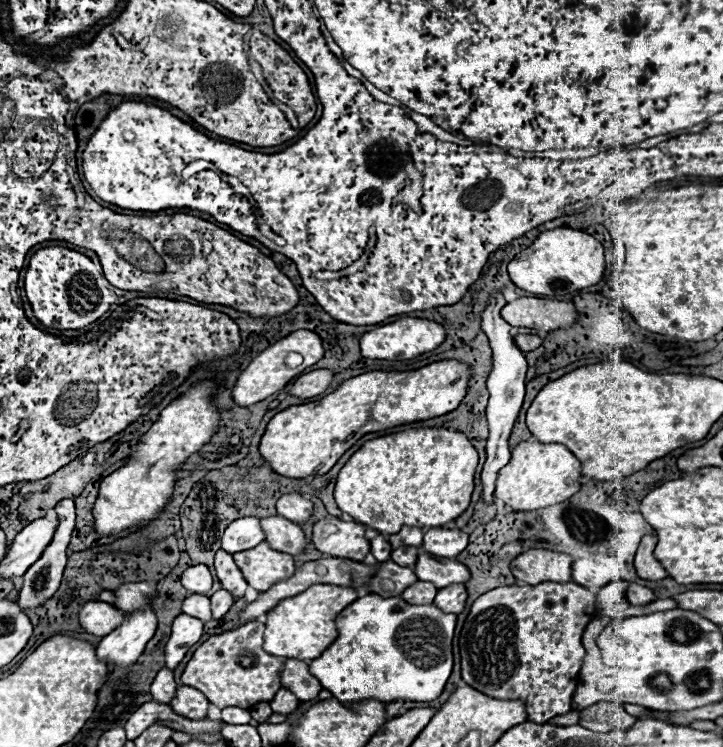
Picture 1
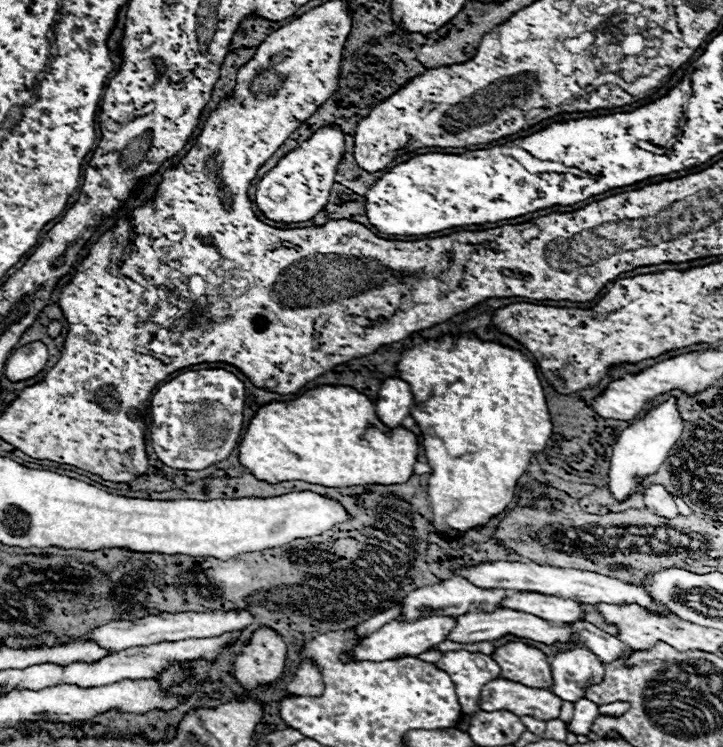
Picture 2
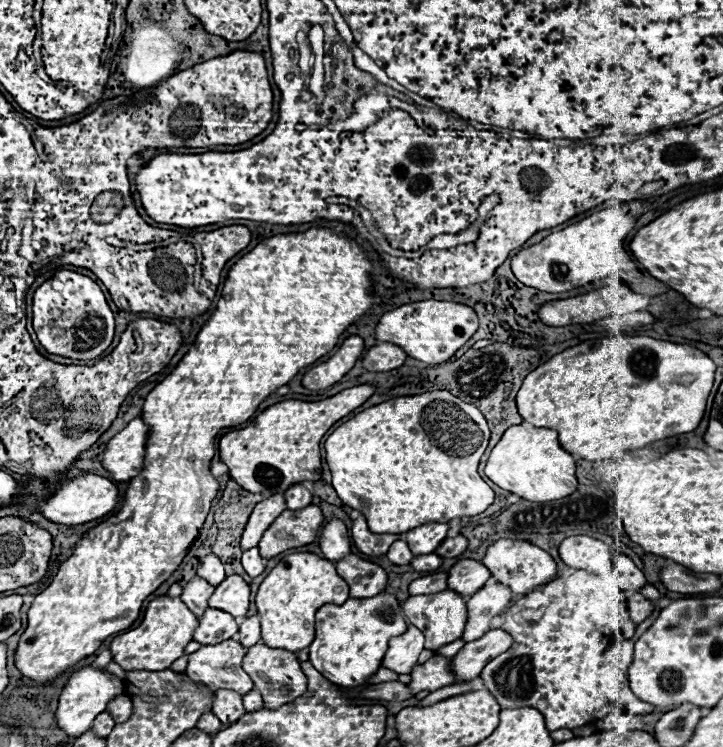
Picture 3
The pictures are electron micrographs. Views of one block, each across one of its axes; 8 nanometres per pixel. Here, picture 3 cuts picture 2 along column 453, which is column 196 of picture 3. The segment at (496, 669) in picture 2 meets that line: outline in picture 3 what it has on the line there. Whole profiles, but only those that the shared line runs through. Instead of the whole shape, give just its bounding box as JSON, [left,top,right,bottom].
[186,638,254,694]

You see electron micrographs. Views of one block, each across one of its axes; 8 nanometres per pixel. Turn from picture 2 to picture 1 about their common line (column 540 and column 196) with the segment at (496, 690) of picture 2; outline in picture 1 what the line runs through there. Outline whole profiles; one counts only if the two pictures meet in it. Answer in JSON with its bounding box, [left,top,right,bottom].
[170,686,210,718]

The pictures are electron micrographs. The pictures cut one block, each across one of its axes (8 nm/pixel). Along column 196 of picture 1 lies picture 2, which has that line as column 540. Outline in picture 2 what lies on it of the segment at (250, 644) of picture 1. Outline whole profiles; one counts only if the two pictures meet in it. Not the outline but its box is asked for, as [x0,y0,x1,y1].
[492,640,552,690]

